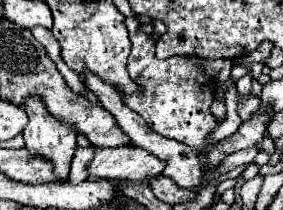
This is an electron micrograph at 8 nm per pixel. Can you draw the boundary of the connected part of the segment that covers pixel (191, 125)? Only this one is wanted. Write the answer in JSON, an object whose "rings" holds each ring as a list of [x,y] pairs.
{"rings":[[[126,18],[126,26],[132,40],[132,52],[128,58],[128,72],[136,84],[140,84],[142,92],[124,96],[124,104],[138,112],[148,126],[152,126],[154,132],[174,138],[178,142],[184,142],[190,146],[200,160],[200,166],[206,164],[206,158],[214,146],[220,146],[224,140],[214,142],[208,140],[208,136],[214,132],[214,128],[220,124],[218,118],[214,118],[210,110],[210,102],[214,100],[214,84],[204,74],[204,70],[196,64],[196,60],[190,60],[186,56],[172,56],[168,60],[158,60],[154,56],[154,40],[150,36],[138,32],[140,22],[136,18]]]}

